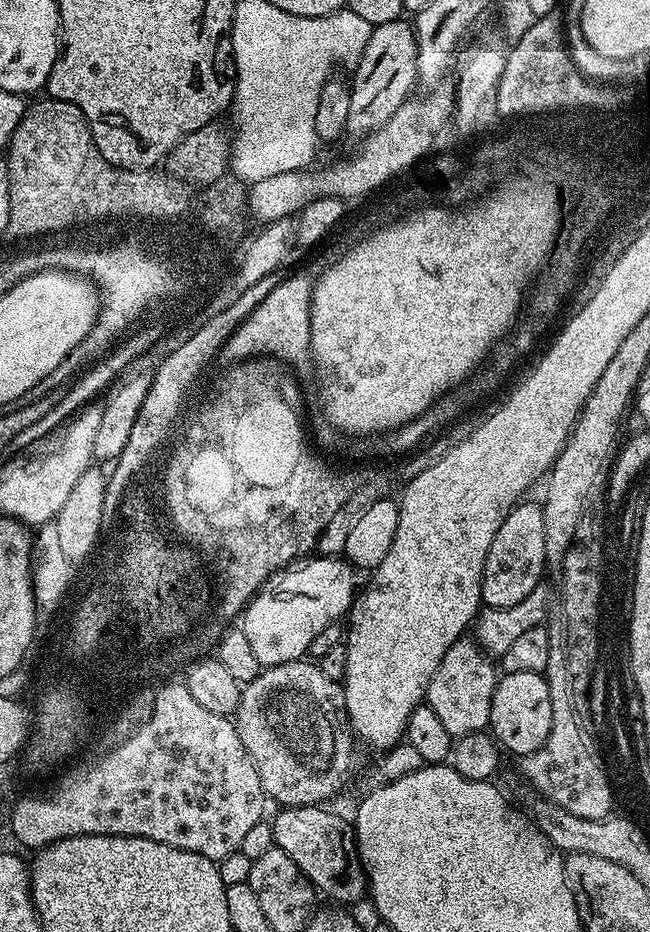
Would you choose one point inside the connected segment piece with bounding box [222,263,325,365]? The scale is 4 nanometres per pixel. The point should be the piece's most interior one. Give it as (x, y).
(280, 326)

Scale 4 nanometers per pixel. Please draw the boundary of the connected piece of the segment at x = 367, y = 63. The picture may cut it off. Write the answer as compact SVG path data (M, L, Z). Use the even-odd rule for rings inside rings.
M407 19L377 24L370 34L370 42L366 42L366 50L362 50L360 61L354 65L353 76L350 76L350 118L349 133L357 138L369 136L378 130L390 118L394 118L394 110L402 106L413 95L412 87L418 81L418 42L416 29Z

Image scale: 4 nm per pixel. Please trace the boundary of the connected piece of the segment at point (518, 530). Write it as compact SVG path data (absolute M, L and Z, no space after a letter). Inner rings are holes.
M521 502L508 511L508 516L498 526L498 534L494 534L494 542L490 542L490 550L486 554L484 573L482 574L481 601L490 608L505 608L514 606L530 594L542 583L543 572L546 572L546 526L542 526L543 507L539 503L527 504Z

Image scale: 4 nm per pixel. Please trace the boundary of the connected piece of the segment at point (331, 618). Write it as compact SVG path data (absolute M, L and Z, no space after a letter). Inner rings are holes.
M332 556L312 559L293 563L273 574L242 613L246 639L262 666L301 659L311 649L314 638L318 638L326 626L347 617L352 607L358 592L358 584L356 588L352 577L353 565L347 559L335 560Z

